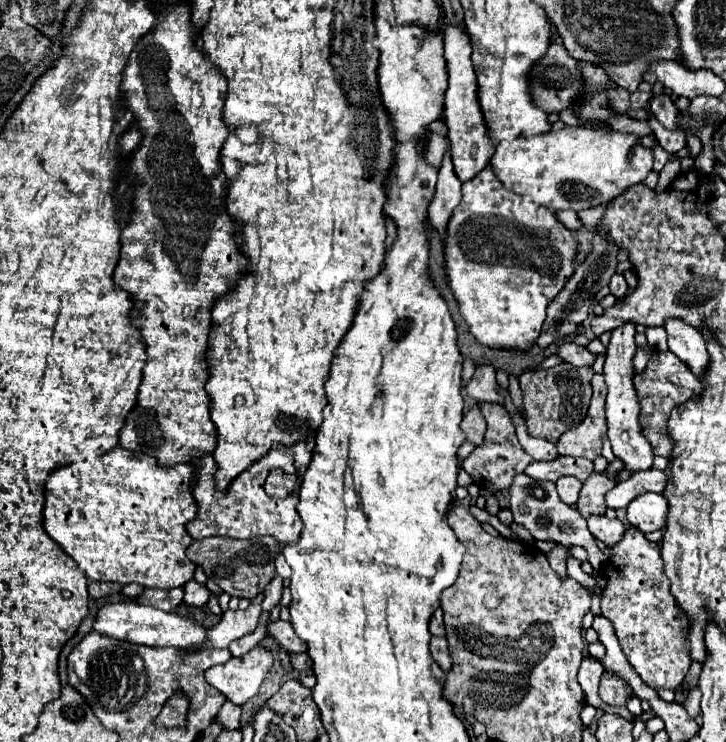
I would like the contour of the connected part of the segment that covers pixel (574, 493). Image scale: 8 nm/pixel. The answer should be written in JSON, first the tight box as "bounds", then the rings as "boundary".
{"bounds":[557,476,581,506],"boundary":[[[563,476],[561,480],[557,480],[559,498],[569,506],[573,506],[577,502],[579,490],[581,490],[581,482],[577,482],[573,476]]]}

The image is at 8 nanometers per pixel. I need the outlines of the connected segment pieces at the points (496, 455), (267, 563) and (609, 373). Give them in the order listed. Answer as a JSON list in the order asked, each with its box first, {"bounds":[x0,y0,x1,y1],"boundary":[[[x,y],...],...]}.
[{"bounds":[463,404,533,492],"boundary":[[[481,404],[481,412],[487,420],[487,432],[485,432],[485,440],[481,446],[477,446],[465,460],[463,460],[463,470],[473,478],[473,482],[489,492],[501,492],[507,490],[513,482],[513,476],[521,474],[531,462],[533,458],[529,454],[525,454],[525,450],[521,448],[517,436],[515,436],[515,424],[509,416],[509,412],[501,406],[501,404]]]},{"bounds":[187,536,281,600],"boundary":[[[209,536],[205,540],[193,540],[187,548],[187,558],[201,566],[209,580],[213,580],[225,594],[253,600],[275,576],[273,560],[281,552],[281,544],[273,536],[253,536],[247,540],[235,540],[229,536]]]},{"bounds":[605,324,653,472],"boundary":[[[623,324],[613,330],[611,342],[607,346],[607,356],[605,356],[605,384],[609,388],[607,394],[607,436],[613,448],[613,454],[623,462],[623,468],[629,472],[639,472],[639,470],[649,470],[653,466],[653,448],[649,440],[641,432],[639,424],[639,400],[637,392],[633,386],[633,354],[635,354],[635,324]]]}]

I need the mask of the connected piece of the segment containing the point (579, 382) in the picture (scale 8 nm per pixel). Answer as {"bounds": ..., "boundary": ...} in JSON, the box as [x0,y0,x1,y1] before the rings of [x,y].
{"bounds":[519,364,591,444],"boundary":[[[559,364],[547,370],[525,372],[519,378],[519,386],[523,390],[523,408],[527,412],[527,428],[535,438],[545,438],[557,444],[559,436],[585,420],[589,400],[591,400],[591,368],[573,368],[571,364]]]}

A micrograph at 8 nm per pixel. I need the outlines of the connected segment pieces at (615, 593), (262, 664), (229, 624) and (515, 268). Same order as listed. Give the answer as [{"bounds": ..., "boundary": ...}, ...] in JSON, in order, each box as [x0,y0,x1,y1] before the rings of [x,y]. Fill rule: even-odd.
[{"bounds":[601,528,691,690],"boundary":[[[627,528],[623,540],[611,548],[611,560],[605,566],[609,582],[601,596],[601,614],[613,624],[621,650],[641,680],[651,688],[675,690],[689,672],[691,656],[683,638],[685,616],[677,612],[663,568],[657,544],[649,542],[637,528]]]},{"bounds":[205,646,273,706],"boundary":[[[255,646],[251,652],[239,658],[231,658],[221,666],[213,666],[205,672],[205,680],[217,688],[225,700],[243,706],[249,698],[259,692],[259,686],[273,664],[273,656]]]},{"bounds":[205,604,261,648],"boundary":[[[251,604],[246,610],[227,610],[219,624],[207,628],[205,648],[227,648],[233,640],[251,634],[257,628],[261,616],[261,606]]]},{"bounds":[445,164,579,352],"boundary":[[[487,164],[487,168],[483,168],[475,178],[471,178],[469,182],[463,184],[463,200],[461,200],[461,204],[455,208],[453,218],[449,220],[447,238],[445,238],[445,270],[447,270],[449,286],[451,286],[451,290],[455,292],[455,298],[457,298],[457,302],[459,302],[459,312],[461,312],[461,316],[465,318],[465,322],[467,322],[471,334],[473,334],[481,344],[485,344],[485,346],[489,346],[489,348],[495,348],[495,350],[521,350],[521,352],[527,352],[527,350],[535,344],[535,340],[539,338],[539,326],[541,326],[543,320],[545,320],[545,310],[547,310],[549,302],[561,292],[561,288],[565,286],[565,282],[573,276],[573,272],[575,272],[573,260],[575,260],[577,252],[579,252],[579,242],[577,242],[575,234],[573,234],[569,228],[565,228],[565,226],[557,220],[557,216],[555,216],[553,210],[543,208],[543,206],[537,206],[537,204],[533,204],[529,198],[519,196],[519,194],[515,194],[513,190],[505,188],[505,186],[497,180],[497,176],[493,174],[491,164]]]}]

